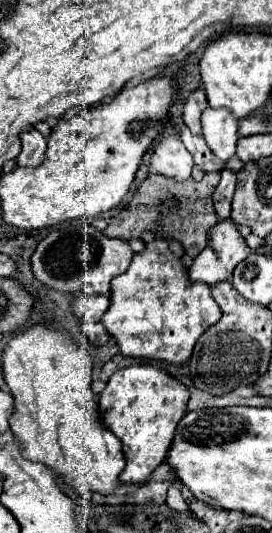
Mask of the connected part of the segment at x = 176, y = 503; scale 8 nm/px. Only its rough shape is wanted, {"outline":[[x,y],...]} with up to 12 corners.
{"outline":[[177,485],[167,493],[169,509],[177,513],[191,511]]}

